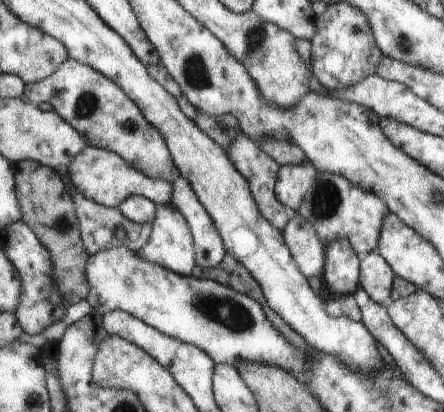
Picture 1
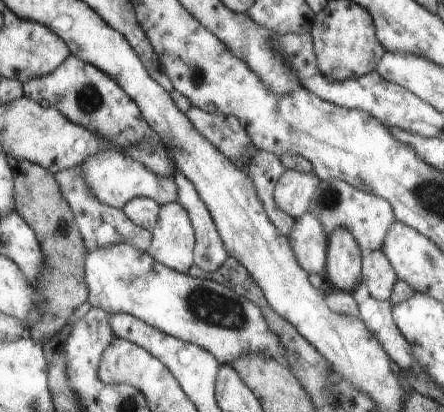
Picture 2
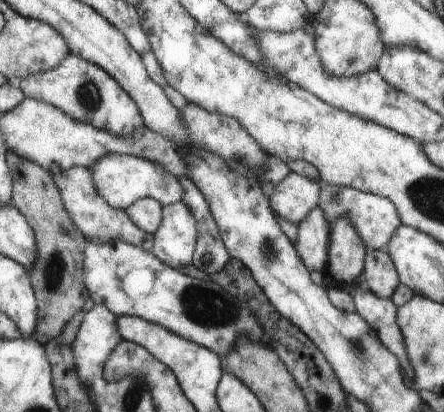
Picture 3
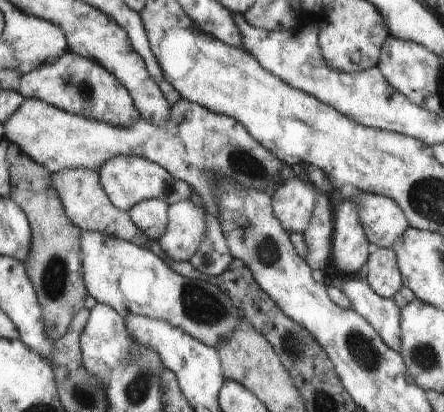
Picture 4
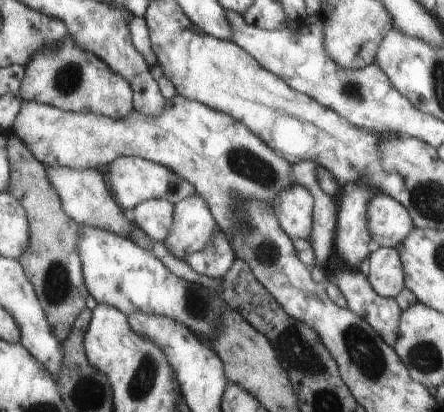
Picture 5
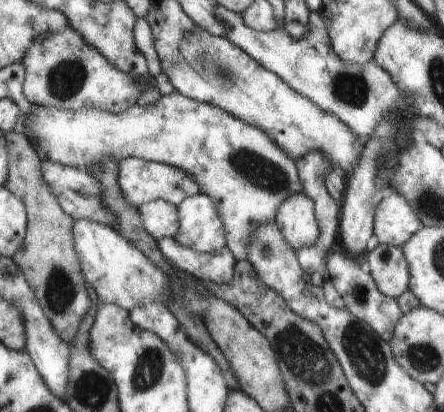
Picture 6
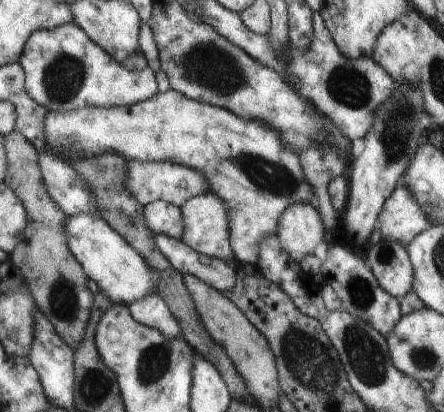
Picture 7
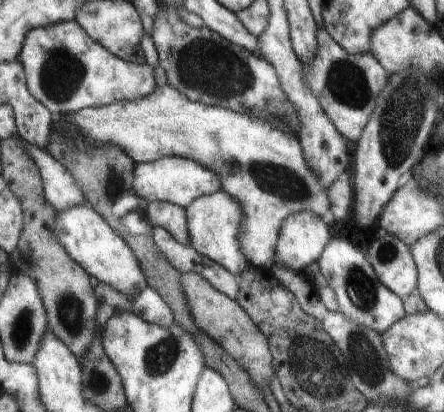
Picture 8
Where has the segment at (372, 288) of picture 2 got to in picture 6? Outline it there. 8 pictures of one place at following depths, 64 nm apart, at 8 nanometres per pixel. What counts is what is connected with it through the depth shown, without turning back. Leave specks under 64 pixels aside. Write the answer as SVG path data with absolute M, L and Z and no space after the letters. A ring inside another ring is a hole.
M379 244L371 252L367 252L369 272L377 284L377 288L391 296L399 298L409 290L409 262L403 254L403 248L391 244Z

